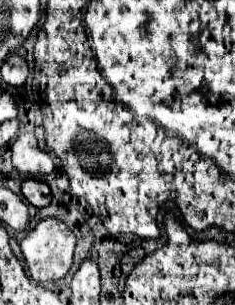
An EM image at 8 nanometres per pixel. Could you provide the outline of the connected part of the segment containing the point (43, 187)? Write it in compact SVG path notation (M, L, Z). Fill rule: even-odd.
M33 178L23 180L21 192L37 208L43 208L43 206L47 206L51 202L51 190L49 190L49 186L45 182L39 182L39 180L33 180Z

